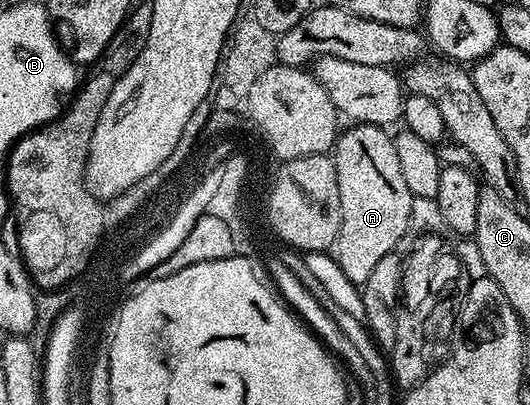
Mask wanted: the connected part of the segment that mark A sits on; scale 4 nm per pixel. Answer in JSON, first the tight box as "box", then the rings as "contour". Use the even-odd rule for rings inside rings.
{"box":[331,124,415,286],"contour":[[[353,124],[338,135],[335,151],[331,156],[337,181],[339,182],[339,206],[341,207],[341,235],[335,245],[337,265],[358,286],[367,282],[371,270],[382,260],[383,254],[394,251],[397,243],[405,236],[409,228],[409,219],[413,216],[415,198],[411,190],[407,190],[407,181],[403,179],[403,169],[399,166],[399,158],[395,154],[393,136],[386,129],[374,124]]]}

